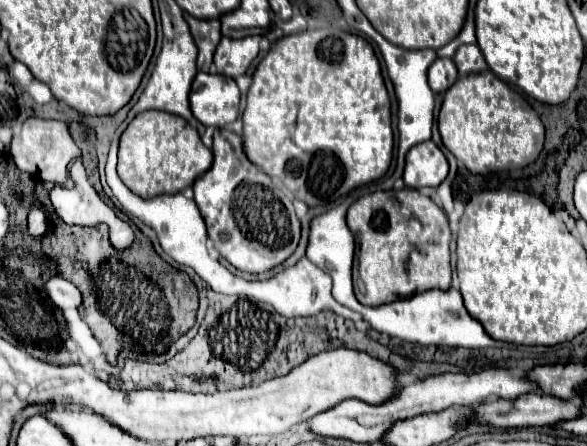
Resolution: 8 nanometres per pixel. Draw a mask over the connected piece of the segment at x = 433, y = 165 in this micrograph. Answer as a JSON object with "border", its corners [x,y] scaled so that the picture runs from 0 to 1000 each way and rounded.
{"border":[[[738,316],[707,325],[690,357],[687,406],[693,419],[744,419],[761,397],[765,370],[751,334]]]}

